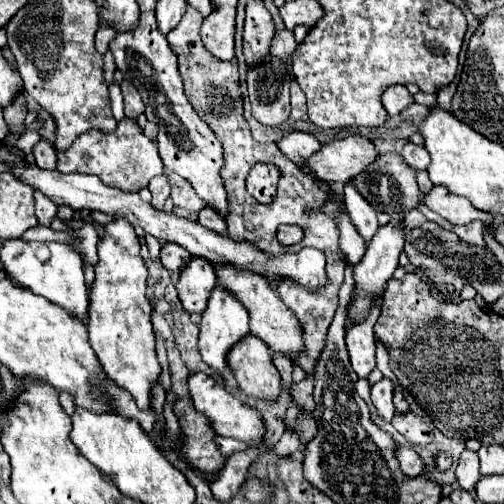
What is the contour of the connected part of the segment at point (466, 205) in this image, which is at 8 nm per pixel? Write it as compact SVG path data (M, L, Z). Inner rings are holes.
M434 186L426 196L424 202L430 210L442 214L446 220L450 220L452 224L468 224L472 220L482 220L486 224L492 224L490 216L482 210L476 210L470 200L456 196L452 192L448 192L444 186Z

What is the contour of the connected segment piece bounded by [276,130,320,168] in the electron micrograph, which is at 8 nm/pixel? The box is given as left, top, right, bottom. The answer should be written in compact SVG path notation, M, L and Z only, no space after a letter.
M300 130L282 136L282 140L278 140L276 144L282 150L282 154L292 162L296 162L300 168L304 168L304 160L314 152L318 152L320 148L320 140L314 134L300 132Z

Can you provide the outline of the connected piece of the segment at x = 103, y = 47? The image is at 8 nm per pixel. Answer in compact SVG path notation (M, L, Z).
M102 26L102 28L98 28L98 32L96 32L96 52L98 54L106 54L108 52L108 44L110 44L110 40L116 36L116 30L114 28L106 28L106 26Z

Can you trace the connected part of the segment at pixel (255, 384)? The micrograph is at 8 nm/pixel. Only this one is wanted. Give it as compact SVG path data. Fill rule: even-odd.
M248 334L234 344L228 352L228 366L248 396L264 400L278 396L282 380L272 362L270 348L266 348L266 342L258 336Z

